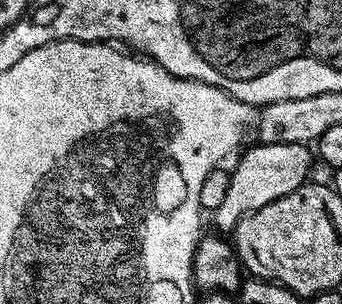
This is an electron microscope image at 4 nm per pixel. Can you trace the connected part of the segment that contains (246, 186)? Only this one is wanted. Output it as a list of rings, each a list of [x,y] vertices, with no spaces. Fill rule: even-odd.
[[[260,142],[255,145],[250,147],[248,151],[245,149],[235,159],[235,161],[237,160],[236,167],[231,167],[226,196],[223,197],[222,204],[219,204],[214,212],[216,226],[220,230],[235,231],[236,225],[251,210],[257,210],[274,200],[278,200],[309,181],[308,173],[312,170],[314,154],[307,145],[274,144],[273,142]]]

